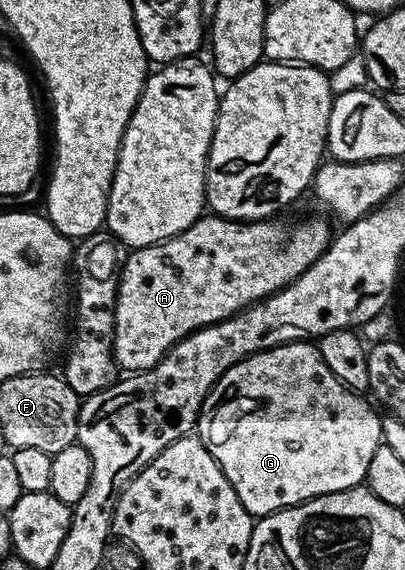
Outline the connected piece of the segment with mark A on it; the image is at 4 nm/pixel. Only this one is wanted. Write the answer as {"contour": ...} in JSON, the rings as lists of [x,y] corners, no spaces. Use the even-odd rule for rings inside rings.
{"contour":[[[203,215],[179,235],[158,245],[132,250],[121,266],[117,302],[113,308],[113,357],[118,366],[125,371],[155,367],[165,358],[170,347],[187,335],[233,317],[245,306],[287,287],[324,255],[330,240],[329,225],[321,217],[309,217],[299,222],[285,241],[285,229],[277,219],[232,221],[226,217]]]}

